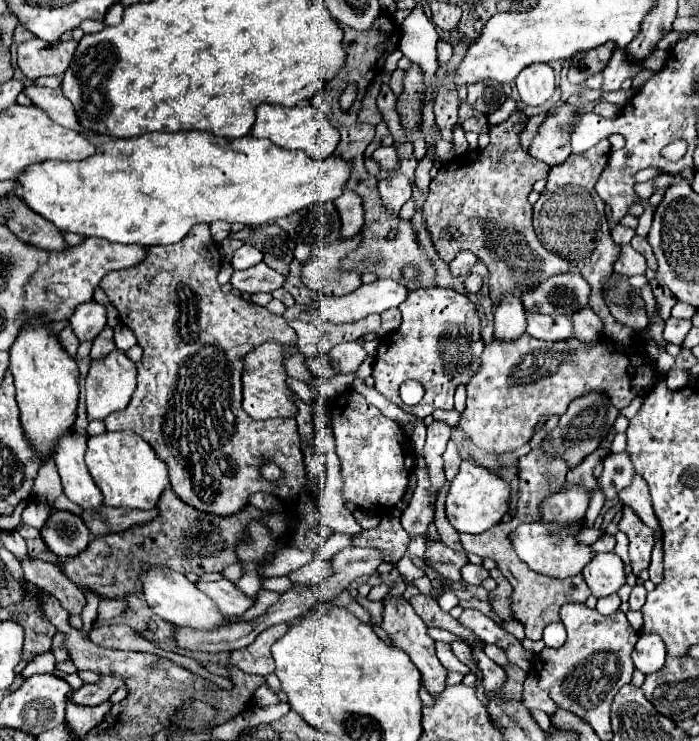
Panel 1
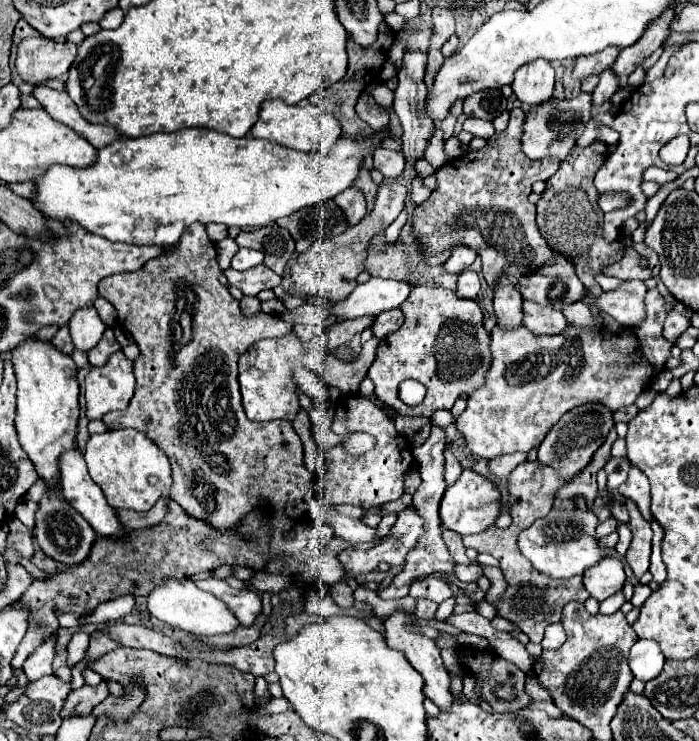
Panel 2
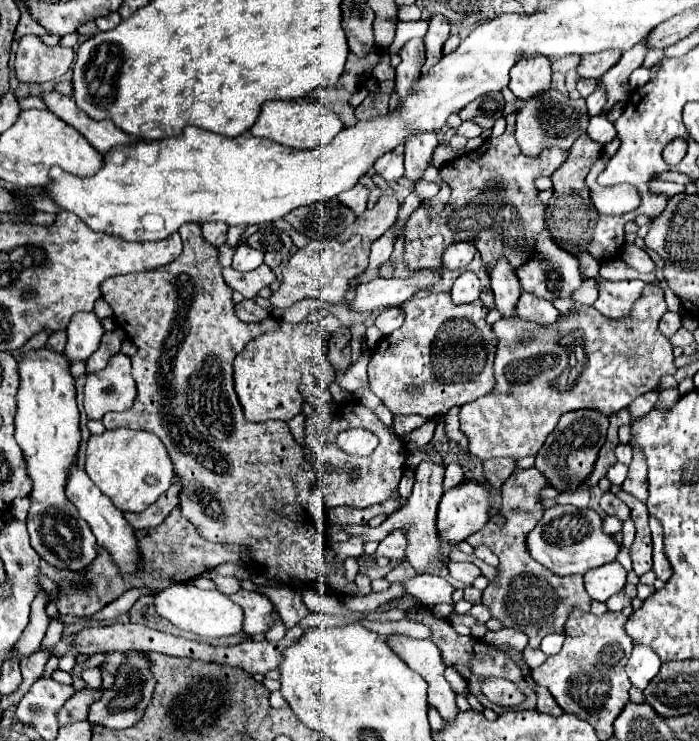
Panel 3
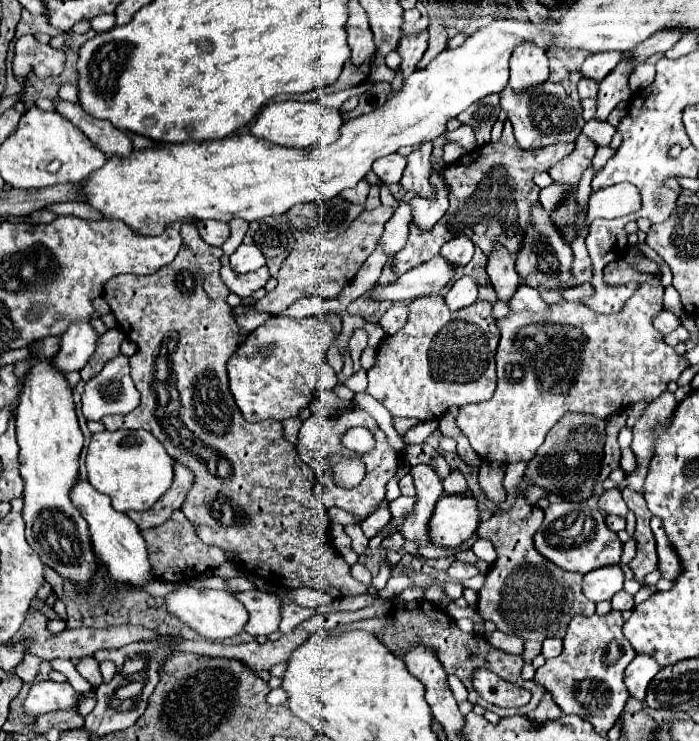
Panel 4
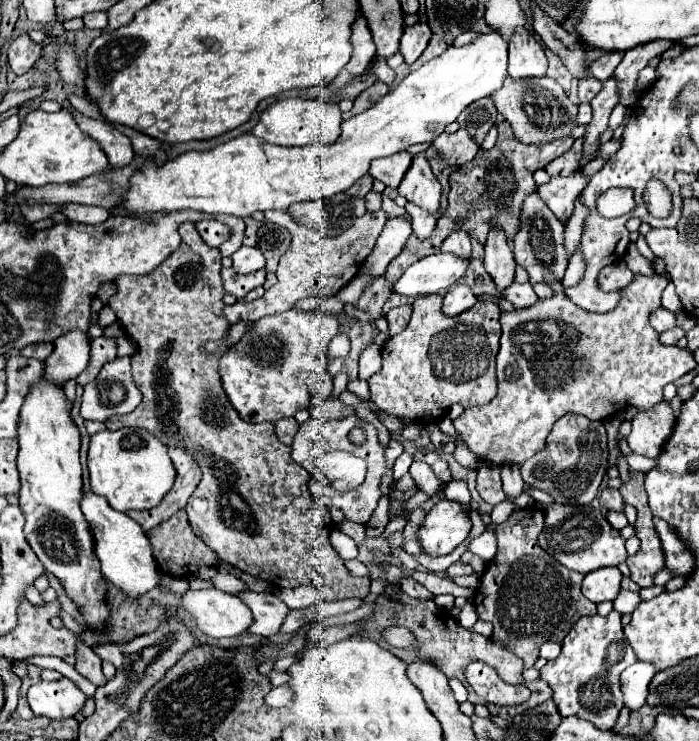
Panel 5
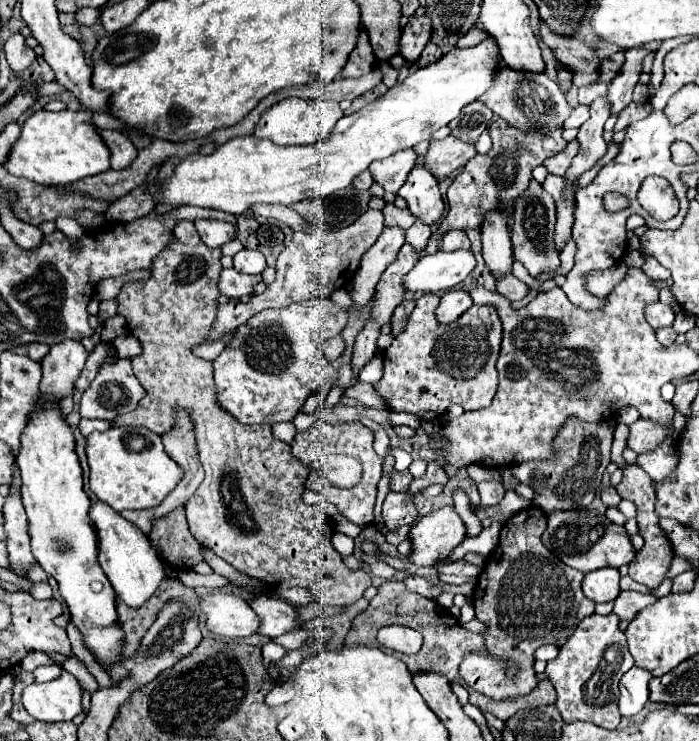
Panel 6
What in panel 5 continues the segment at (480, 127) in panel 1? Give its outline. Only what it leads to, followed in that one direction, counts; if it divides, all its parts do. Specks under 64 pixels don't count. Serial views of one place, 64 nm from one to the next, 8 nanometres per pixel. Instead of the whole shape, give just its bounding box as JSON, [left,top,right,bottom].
[432,128,478,166]

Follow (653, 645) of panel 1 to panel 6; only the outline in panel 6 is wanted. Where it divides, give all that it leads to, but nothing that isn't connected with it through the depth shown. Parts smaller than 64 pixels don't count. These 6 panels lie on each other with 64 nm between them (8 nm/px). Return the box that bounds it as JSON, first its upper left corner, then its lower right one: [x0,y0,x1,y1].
[620,666,652,716]

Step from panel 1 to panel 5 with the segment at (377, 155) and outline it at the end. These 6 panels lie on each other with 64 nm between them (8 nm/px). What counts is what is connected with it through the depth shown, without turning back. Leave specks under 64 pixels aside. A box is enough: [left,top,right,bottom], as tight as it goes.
[370,152,412,188]

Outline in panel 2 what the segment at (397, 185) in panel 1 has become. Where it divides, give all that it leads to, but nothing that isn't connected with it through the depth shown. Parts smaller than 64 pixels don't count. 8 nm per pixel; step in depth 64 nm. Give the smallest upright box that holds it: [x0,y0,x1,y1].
[292,182,410,302]

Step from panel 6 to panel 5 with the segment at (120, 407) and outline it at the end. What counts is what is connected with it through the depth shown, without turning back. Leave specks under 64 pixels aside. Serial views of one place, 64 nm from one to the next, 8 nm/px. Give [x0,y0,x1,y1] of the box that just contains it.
[80,358,142,422]

